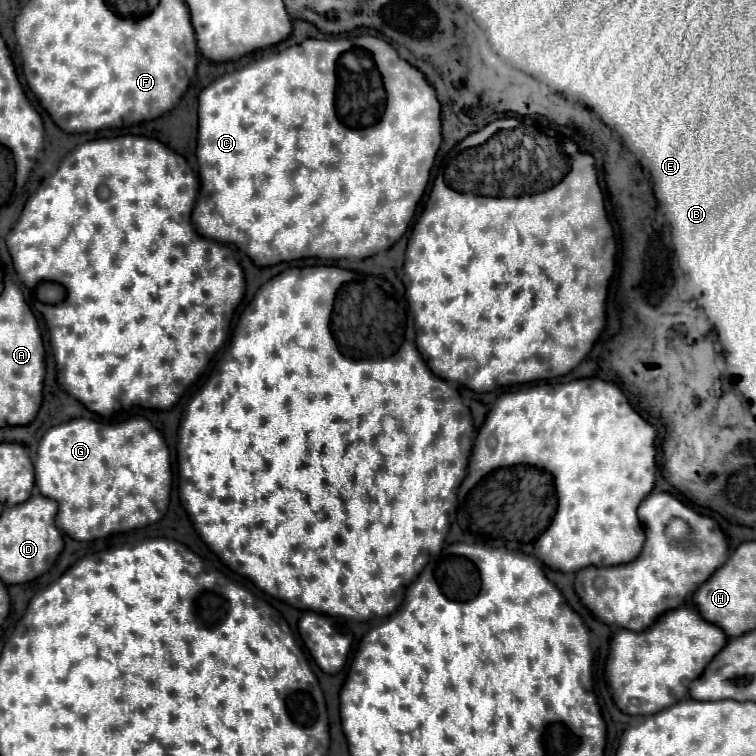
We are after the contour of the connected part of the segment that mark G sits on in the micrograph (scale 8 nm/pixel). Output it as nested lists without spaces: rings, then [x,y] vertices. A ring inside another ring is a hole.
[[[144,416],[122,422],[76,418],[48,430],[38,446],[36,486],[58,502],[56,526],[74,540],[144,528],[164,516],[172,492],[168,446]]]

